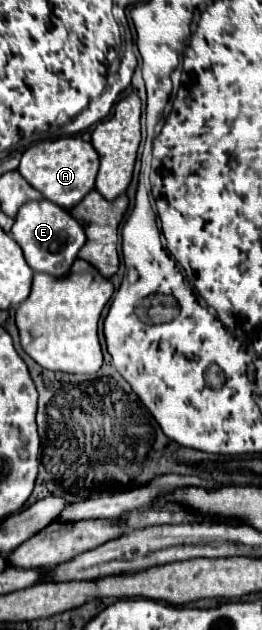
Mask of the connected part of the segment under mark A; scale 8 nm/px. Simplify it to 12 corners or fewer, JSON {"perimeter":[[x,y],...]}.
{"perimeter":[[80,137],[22,153],[18,171],[72,209],[94,187],[98,153]]}

